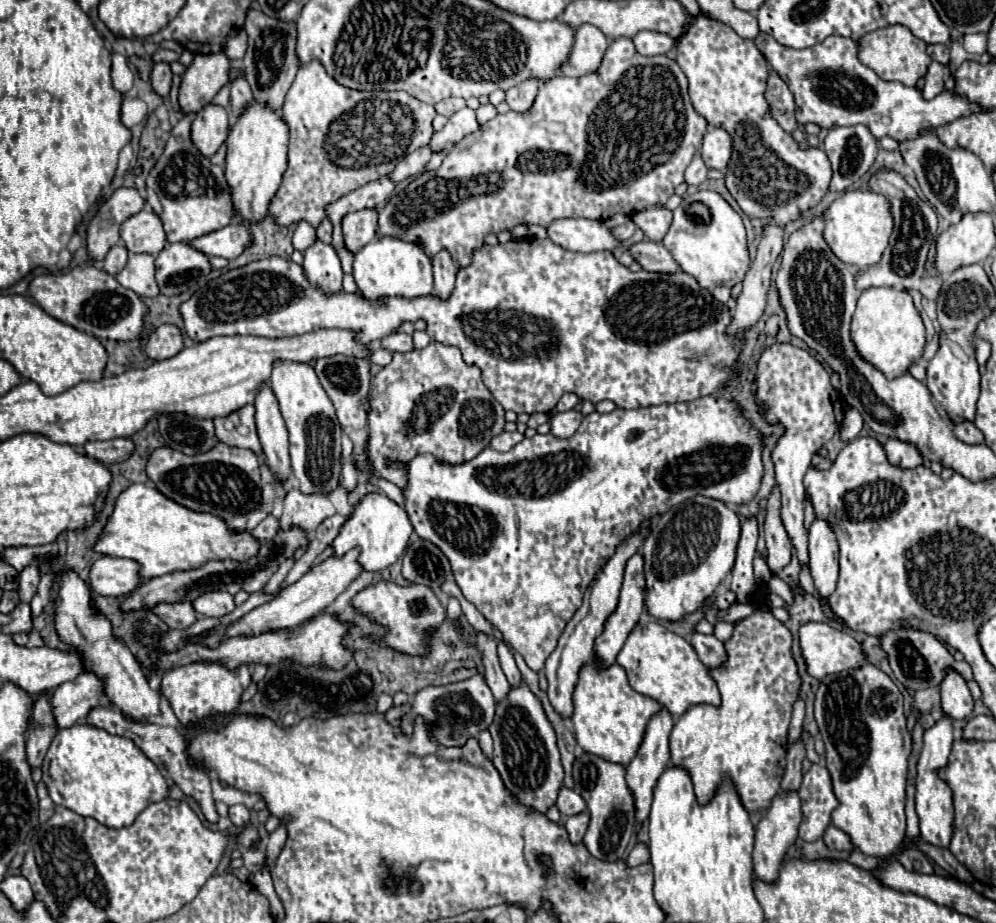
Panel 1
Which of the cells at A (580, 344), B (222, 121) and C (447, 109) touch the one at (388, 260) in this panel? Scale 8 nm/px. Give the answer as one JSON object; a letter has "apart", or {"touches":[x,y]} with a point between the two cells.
{"A":{"touches":[392,296]},"B":"apart","C":"apart"}

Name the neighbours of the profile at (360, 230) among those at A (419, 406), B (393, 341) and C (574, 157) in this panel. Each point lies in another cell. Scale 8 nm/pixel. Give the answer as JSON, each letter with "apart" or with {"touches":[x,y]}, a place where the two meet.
{"A":"apart","B":"apart","C":{"touches":[377,222]}}

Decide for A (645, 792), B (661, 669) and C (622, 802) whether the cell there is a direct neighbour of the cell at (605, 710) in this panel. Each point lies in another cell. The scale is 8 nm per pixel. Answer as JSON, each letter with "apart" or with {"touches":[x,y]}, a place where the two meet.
{"A":{"touches":[643,737]},"B":{"touches":[635,689]},"C":{"touches":[604,758]}}

